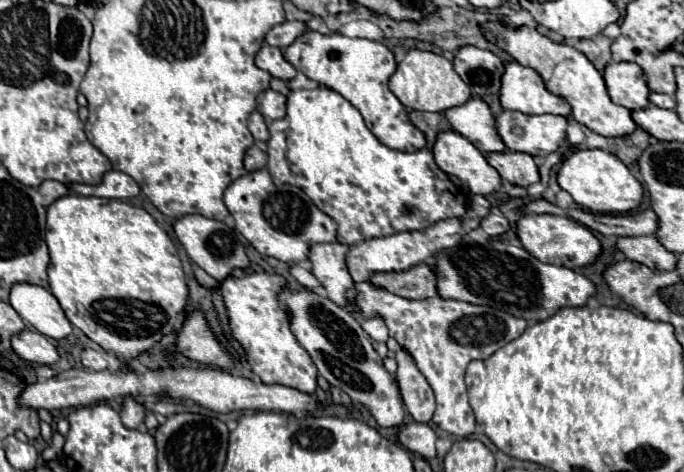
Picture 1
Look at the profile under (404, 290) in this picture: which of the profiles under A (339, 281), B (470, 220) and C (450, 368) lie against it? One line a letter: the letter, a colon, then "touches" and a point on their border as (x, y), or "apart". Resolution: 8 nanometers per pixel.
A: apart
B: touches (397, 271)
C: touches (399, 295)

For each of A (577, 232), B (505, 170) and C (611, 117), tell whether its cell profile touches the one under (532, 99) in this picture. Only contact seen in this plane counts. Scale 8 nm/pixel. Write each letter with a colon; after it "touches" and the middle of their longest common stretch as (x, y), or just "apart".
A: apart
B: apart
C: touches (545, 84)

